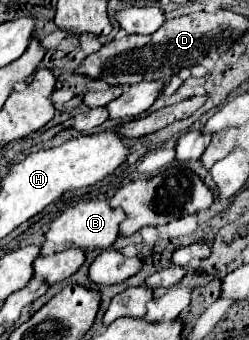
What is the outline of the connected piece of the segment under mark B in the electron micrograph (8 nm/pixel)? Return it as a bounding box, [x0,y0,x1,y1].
[45,200,125,250]

